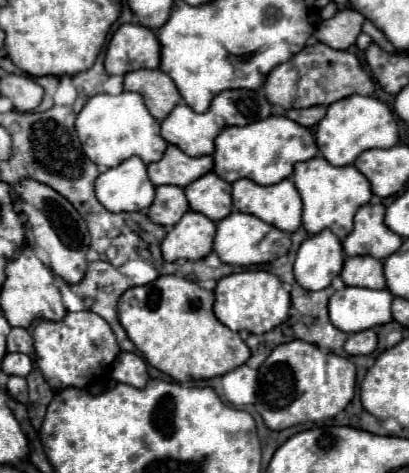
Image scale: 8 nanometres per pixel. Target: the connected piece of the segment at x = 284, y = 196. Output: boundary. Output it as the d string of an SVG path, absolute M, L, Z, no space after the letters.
M238 179L236 183L232 183L232 199L234 199L234 207L238 211L256 215L262 221L266 221L286 233L294 233L302 225L302 199L290 179L284 179L284 181L270 185L270 187L258 185L250 179Z

